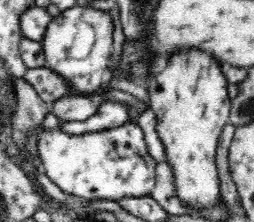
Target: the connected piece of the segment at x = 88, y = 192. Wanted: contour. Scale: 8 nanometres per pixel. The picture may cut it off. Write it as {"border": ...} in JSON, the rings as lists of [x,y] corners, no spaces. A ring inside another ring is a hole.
{"border":[[[130,122],[116,126],[114,129],[100,130],[94,133],[68,135],[59,129],[46,129],[38,125],[30,135],[35,135],[38,157],[44,168],[41,169],[48,179],[55,183],[68,195],[80,197],[85,201],[112,200],[115,202],[124,198],[139,198],[149,196],[155,186],[154,169],[157,159],[148,153],[143,129],[138,124]]]}

